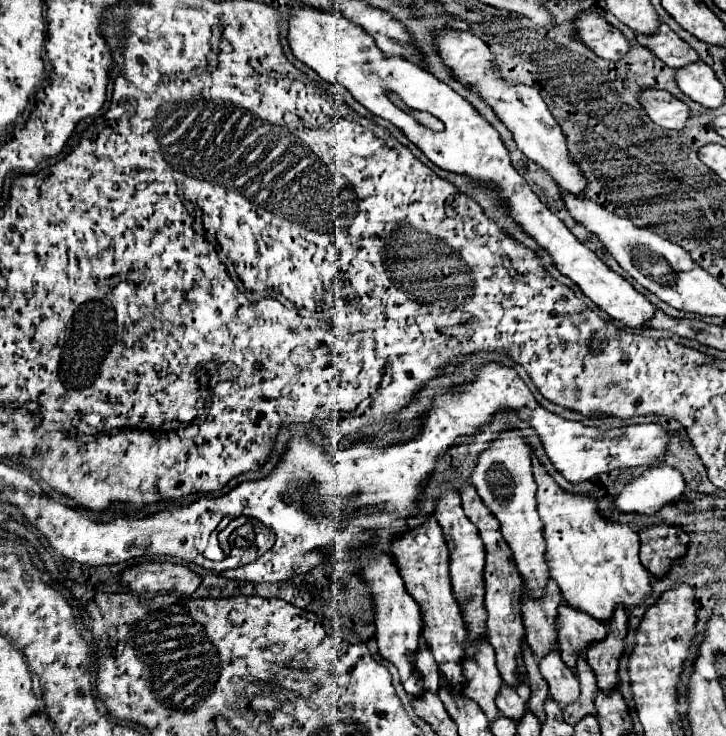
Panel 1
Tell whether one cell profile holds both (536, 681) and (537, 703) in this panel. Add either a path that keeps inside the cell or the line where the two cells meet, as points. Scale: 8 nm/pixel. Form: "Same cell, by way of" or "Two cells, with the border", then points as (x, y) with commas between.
Same cell, by way of (544, 691)

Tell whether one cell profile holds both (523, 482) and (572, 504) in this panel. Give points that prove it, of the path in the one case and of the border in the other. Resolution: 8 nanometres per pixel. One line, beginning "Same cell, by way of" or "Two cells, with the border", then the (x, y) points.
Two cells, with the border (532, 454), (532, 470), (538, 485), (536, 494), (538, 512), (541, 516), (541, 521), (545, 524), (546, 558), (548, 558), (552, 580)

